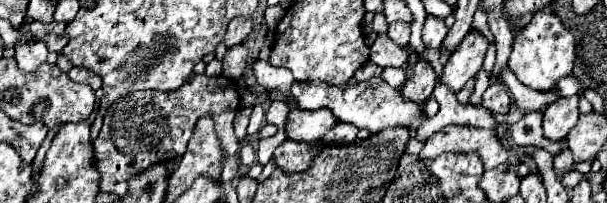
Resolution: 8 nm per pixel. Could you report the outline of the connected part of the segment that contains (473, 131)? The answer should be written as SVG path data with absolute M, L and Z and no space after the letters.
M449 125L427 139L421 159L435 159L441 153L467 153L475 151L481 155L485 169L497 167L509 159L509 151L501 145L495 129L479 129L471 125Z

